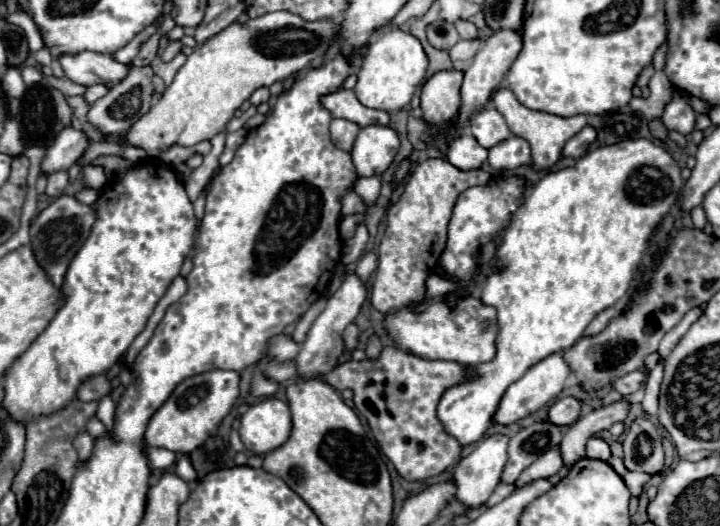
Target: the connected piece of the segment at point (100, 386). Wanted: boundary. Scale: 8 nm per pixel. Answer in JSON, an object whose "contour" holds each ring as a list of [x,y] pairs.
{"contour":[[[98,374],[98,376],[88,378],[84,384],[80,384],[80,388],[76,392],[78,392],[80,400],[92,402],[92,400],[100,400],[108,390],[110,390],[108,378],[104,374]]]}

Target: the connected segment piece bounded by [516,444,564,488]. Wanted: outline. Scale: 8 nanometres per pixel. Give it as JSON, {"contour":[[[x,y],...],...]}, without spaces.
{"contour":[[[556,444],[556,446],[548,448],[532,466],[528,466],[528,468],[522,472],[522,476],[518,478],[516,486],[522,488],[522,486],[530,484],[532,480],[548,478],[548,476],[556,474],[562,466],[564,466],[564,462],[562,462],[562,456],[560,456],[560,446]]]}

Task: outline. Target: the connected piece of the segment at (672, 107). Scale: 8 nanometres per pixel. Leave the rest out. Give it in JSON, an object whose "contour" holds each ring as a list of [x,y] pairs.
{"contour":[[[676,92],[672,102],[664,110],[662,122],[668,130],[676,130],[680,134],[690,134],[696,124],[696,112],[690,108],[686,96]]]}

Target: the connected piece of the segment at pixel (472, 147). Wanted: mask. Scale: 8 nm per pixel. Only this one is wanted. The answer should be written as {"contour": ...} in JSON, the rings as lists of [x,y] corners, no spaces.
{"contour":[[[464,132],[462,136],[454,138],[446,146],[446,160],[450,158],[450,164],[462,170],[474,170],[480,168],[480,164],[486,160],[488,150],[482,148],[472,134]]]}

